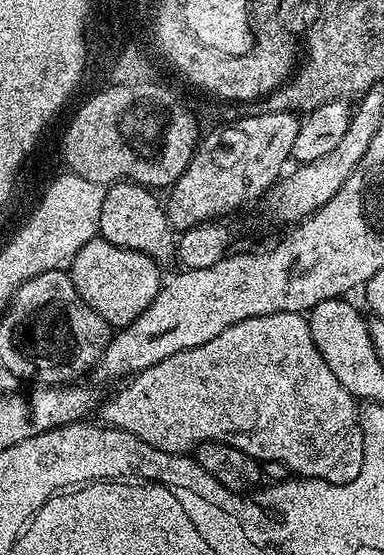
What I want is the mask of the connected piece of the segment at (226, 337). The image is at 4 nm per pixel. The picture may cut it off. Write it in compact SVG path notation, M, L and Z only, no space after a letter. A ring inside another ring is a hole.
M279 312L231 324L215 340L175 352L175 356L167 356L167 360L132 375L122 386L125 387L114 398L100 403L100 421L131 432L131 436L156 450L188 455L202 442L222 442L247 452L260 463L278 461L294 475L326 478L333 484L355 480L359 468L363 468L366 431L359 421L358 399L339 384L335 372L327 368L327 360L319 356L305 314Z

